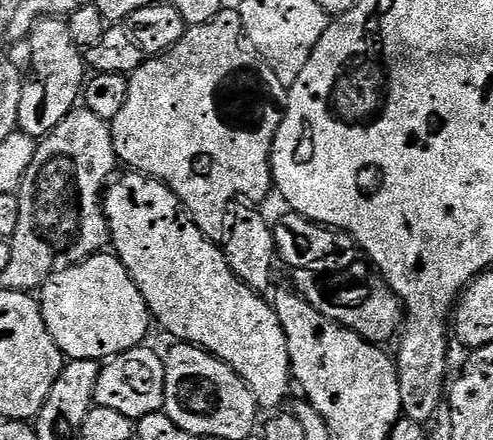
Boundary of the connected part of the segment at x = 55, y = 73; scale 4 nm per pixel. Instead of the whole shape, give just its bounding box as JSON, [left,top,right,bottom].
[17,19,87,138]

